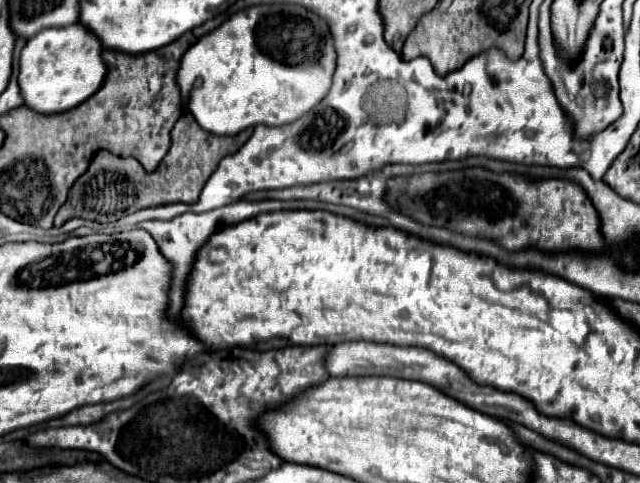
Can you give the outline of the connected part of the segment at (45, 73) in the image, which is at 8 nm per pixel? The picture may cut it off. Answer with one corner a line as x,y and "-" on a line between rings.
81,22
65,28
41,30
27,42
21,52
19,84
25,104
41,114
57,114
83,104
101,88
107,74
101,52
101,40

